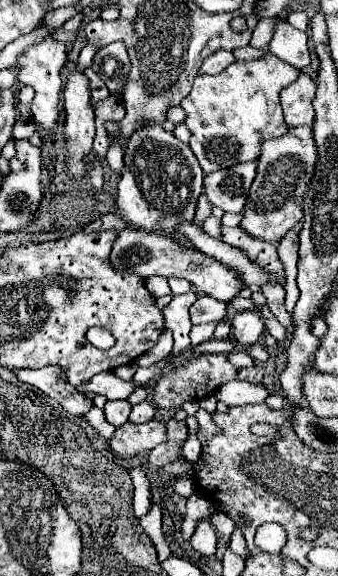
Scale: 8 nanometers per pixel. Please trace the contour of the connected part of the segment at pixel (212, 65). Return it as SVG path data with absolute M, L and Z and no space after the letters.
M219 50L219 52L213 52L201 66L201 72L203 74L219 74L223 72L229 64L233 64L237 58L233 56L233 52L227 52L227 50Z

